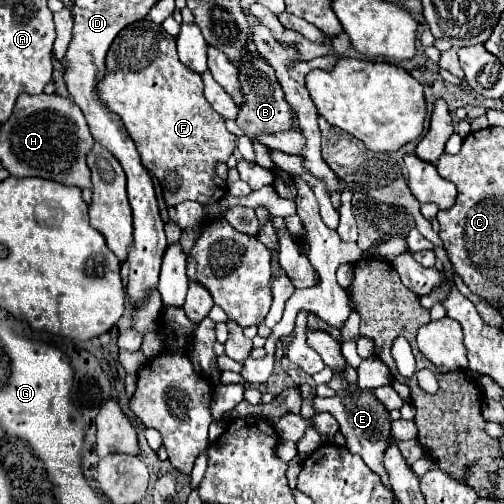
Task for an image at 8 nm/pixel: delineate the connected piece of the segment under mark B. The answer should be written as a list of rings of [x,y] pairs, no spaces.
[[[251,46],[245,48],[245,60],[241,60],[239,66],[239,78],[241,78],[241,92],[245,92],[245,108],[239,108],[239,114],[235,118],[237,126],[249,136],[253,148],[255,148],[255,162],[275,170],[275,162],[271,160],[271,148],[259,142],[261,134],[277,134],[277,132],[293,132],[297,130],[295,126],[295,112],[289,108],[289,102],[285,102],[283,88],[273,72],[273,66],[259,56]]]

